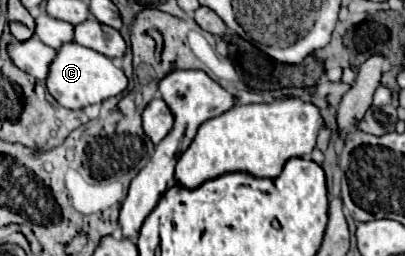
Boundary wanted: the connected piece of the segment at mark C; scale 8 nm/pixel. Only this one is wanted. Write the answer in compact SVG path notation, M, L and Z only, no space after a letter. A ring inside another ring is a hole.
M70 41L70 43L64 43L56 49L56 57L48 67L46 87L48 87L48 93L62 107L76 111L76 109L82 109L86 105L102 103L108 97L120 95L128 87L128 79L122 73L122 69L116 67L112 63L112 59L108 59L106 55Z

